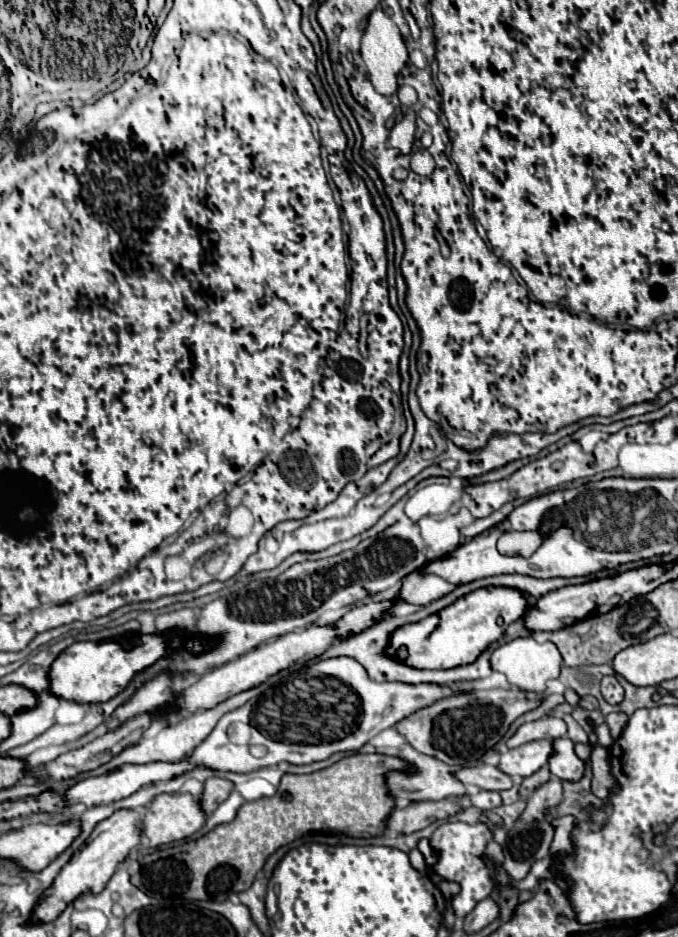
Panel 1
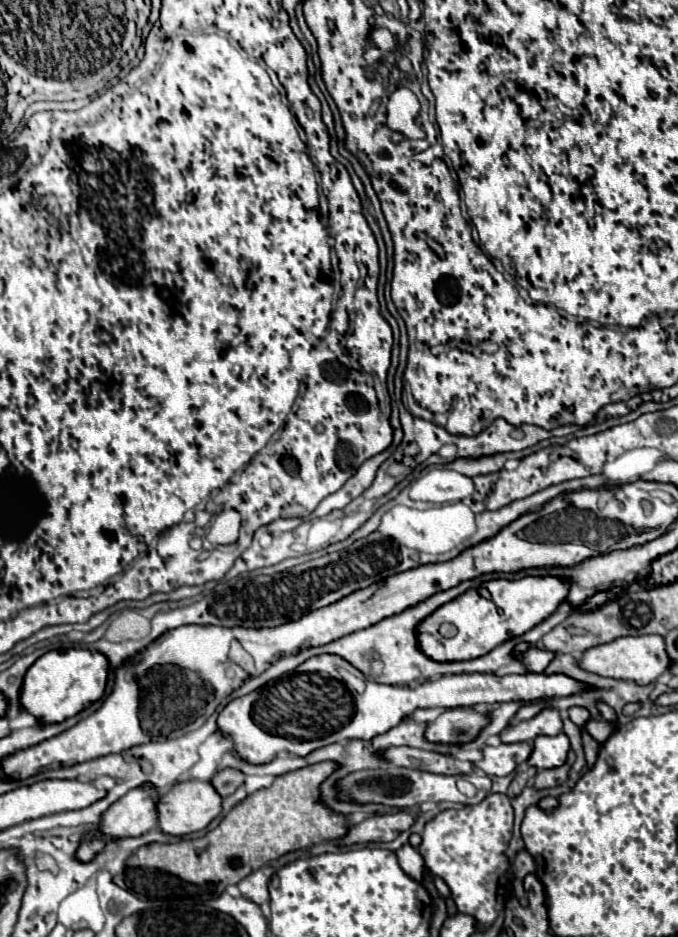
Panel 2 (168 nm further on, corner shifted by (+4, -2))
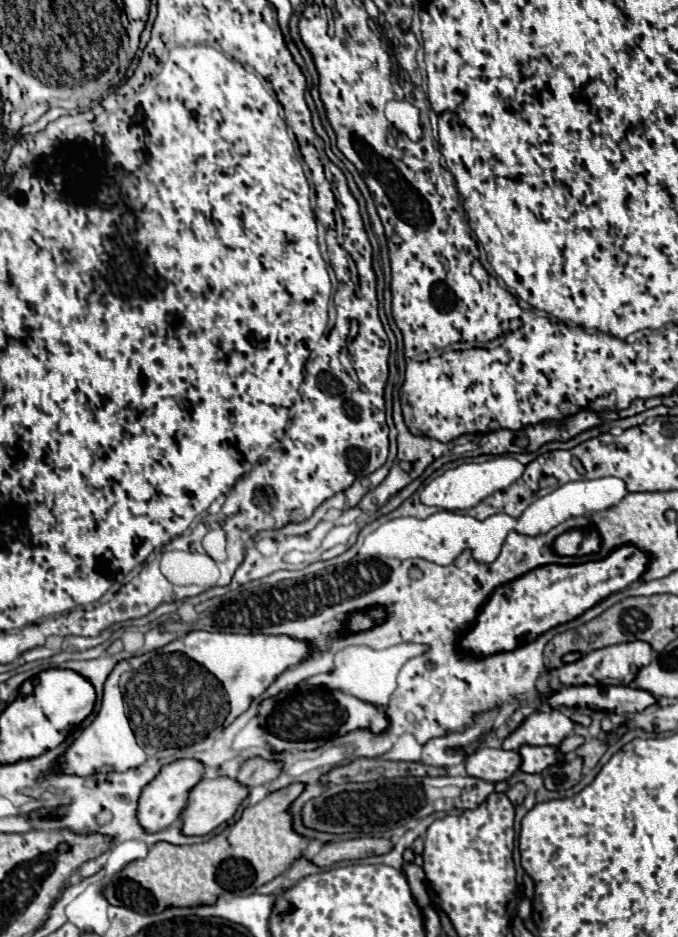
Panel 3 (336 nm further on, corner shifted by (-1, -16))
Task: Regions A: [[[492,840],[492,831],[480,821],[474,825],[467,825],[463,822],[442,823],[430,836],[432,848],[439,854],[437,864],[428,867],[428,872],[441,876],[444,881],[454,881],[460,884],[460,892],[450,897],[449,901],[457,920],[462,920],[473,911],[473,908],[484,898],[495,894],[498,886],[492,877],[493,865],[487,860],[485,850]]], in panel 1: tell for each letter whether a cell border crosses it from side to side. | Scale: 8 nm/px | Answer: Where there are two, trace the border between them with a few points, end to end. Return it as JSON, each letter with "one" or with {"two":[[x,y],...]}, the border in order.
{"A":"one"}

